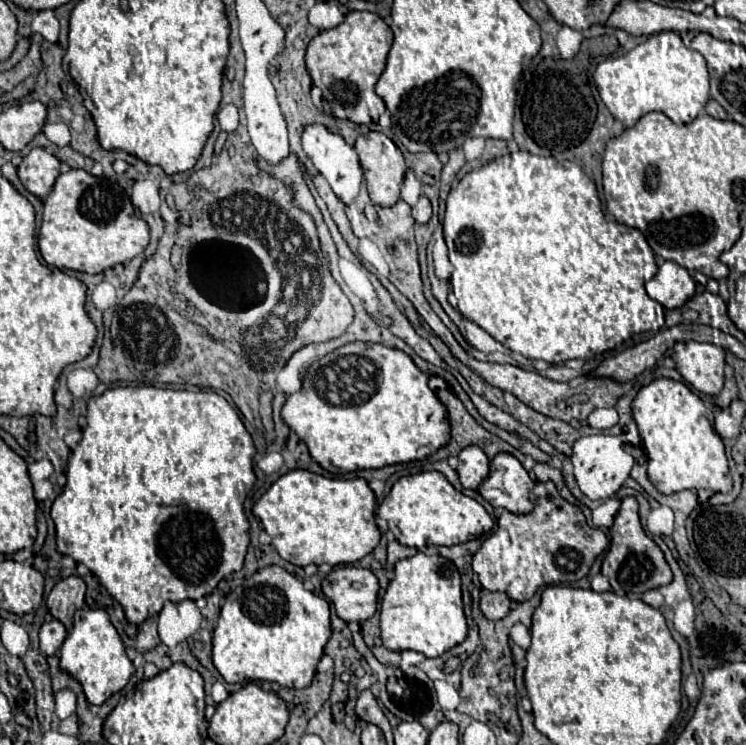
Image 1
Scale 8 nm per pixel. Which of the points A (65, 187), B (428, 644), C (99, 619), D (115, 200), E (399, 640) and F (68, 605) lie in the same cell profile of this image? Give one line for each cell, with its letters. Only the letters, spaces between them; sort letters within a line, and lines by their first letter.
A D
B E
C
F

